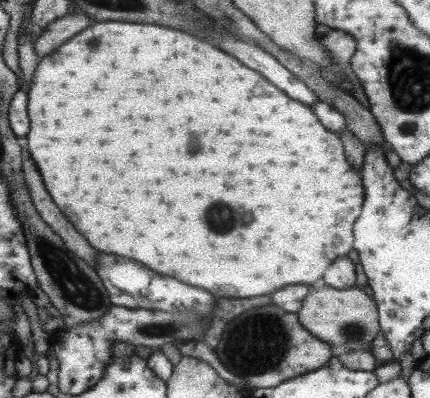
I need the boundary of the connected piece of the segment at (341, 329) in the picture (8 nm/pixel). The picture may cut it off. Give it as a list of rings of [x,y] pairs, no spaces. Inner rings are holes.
[[[327,285],[324,288],[311,288],[297,314],[302,326],[312,335],[330,343],[331,347],[344,346],[347,351],[366,350],[366,347],[372,346],[376,335],[382,329],[377,305],[358,286],[345,290],[337,290]]]

